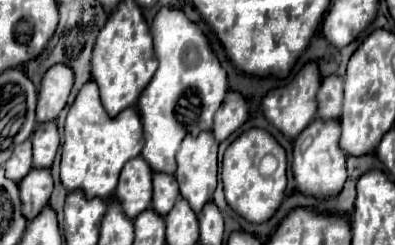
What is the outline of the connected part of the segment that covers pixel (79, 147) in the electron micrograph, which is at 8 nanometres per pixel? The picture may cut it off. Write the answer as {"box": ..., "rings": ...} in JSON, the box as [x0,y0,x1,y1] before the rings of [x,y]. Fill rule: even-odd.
{"box":[61,80,143,200],"rings":[[[89,80],[79,90],[75,102],[69,108],[65,120],[65,138],[63,138],[63,154],[61,154],[61,182],[71,192],[81,188],[87,198],[101,198],[109,200],[115,194],[117,178],[121,166],[129,160],[139,156],[143,148],[143,126],[141,116],[135,108],[125,108],[115,118],[111,118],[101,100],[99,100],[99,86],[95,80]]]}

